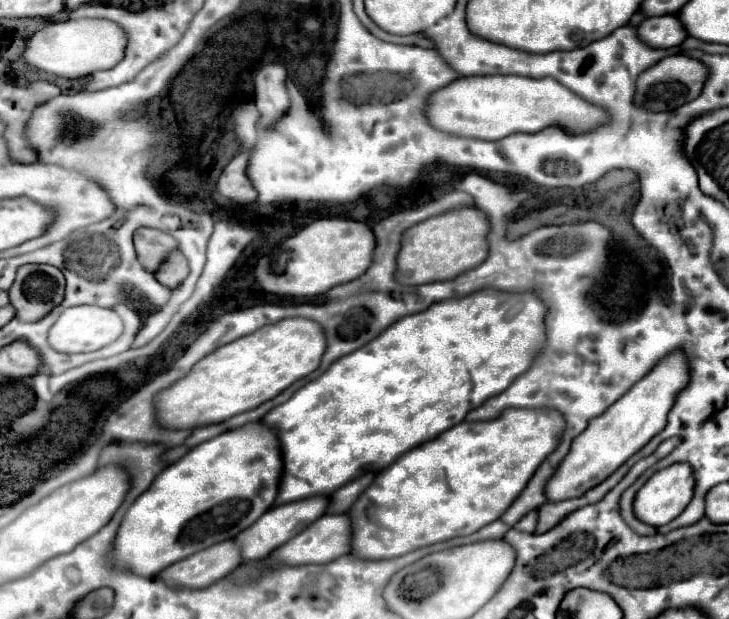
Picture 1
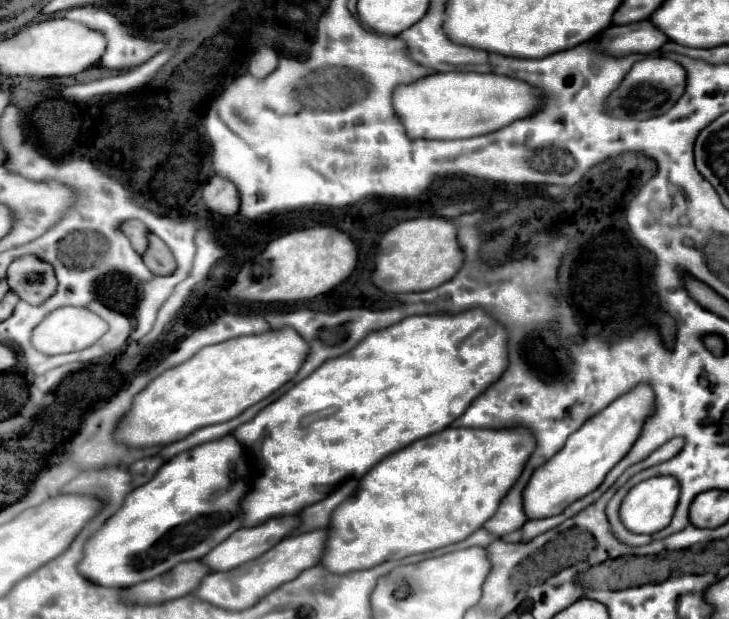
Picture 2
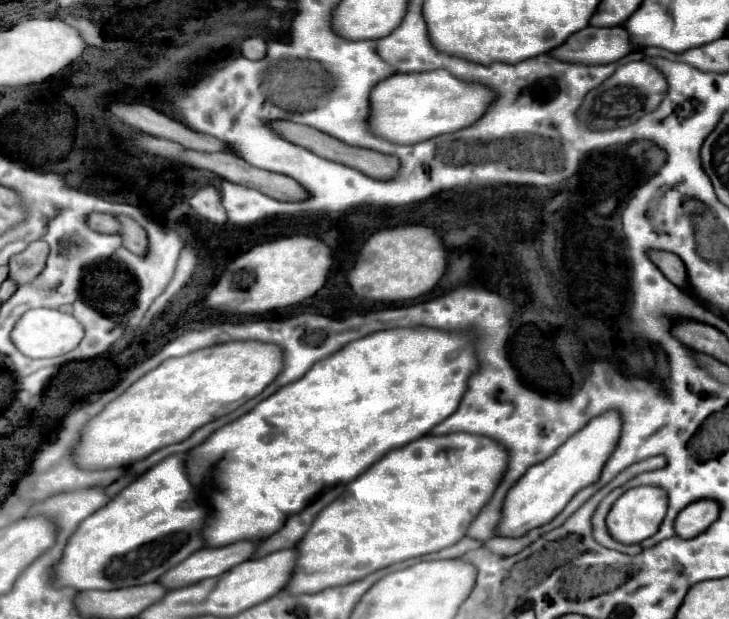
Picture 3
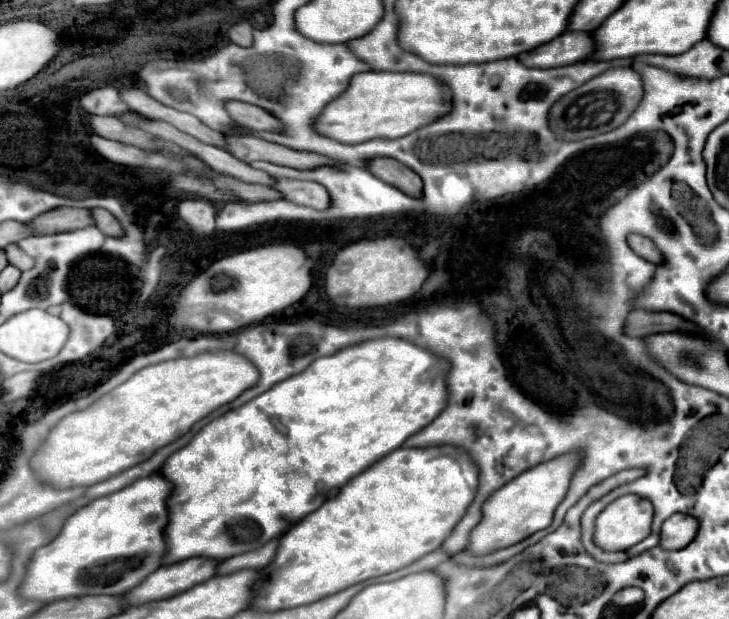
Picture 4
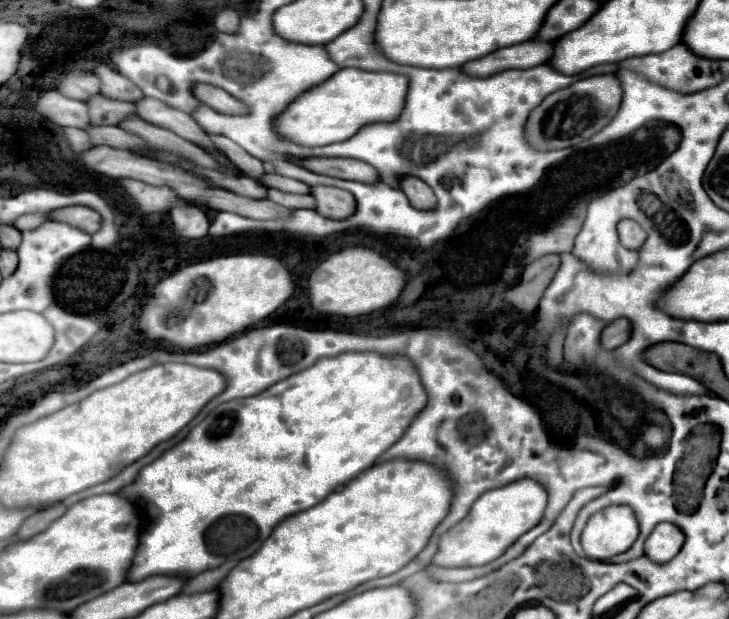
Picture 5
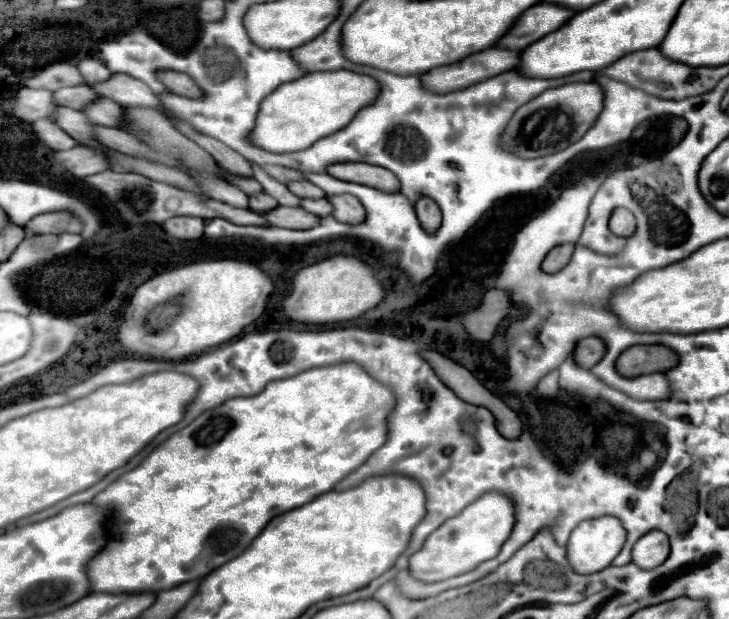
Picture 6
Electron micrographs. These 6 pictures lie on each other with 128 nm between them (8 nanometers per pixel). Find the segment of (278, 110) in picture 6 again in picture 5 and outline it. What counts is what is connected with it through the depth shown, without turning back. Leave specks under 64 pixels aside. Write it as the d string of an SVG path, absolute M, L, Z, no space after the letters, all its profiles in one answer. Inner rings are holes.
M342 68L324 84L306 92L276 120L276 130L288 140L304 146L326 146L352 138L360 128L378 122L394 122L404 110L408 94L408 78L390 72L366 72L358 68Z

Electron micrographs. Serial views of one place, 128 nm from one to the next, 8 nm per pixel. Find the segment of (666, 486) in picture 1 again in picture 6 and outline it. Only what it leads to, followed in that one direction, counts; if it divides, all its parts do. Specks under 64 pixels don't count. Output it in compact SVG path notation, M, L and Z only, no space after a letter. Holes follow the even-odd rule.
M614 516L580 522L568 542L568 560L574 572L588 574L610 566L626 542L626 530Z

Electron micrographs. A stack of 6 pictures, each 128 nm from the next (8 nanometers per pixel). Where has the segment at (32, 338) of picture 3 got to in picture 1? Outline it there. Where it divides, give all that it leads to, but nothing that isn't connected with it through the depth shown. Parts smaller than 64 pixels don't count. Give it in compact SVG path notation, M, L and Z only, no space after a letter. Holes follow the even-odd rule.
M74 306L74 308L64 310L60 320L56 320L48 340L50 340L52 348L56 348L58 352L66 352L66 354L94 352L94 350L100 350L100 348L116 342L122 332L124 332L124 322L120 320L120 316L114 310L100 308L100 306Z

